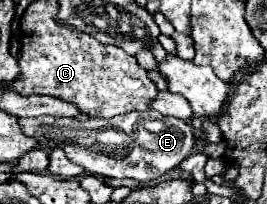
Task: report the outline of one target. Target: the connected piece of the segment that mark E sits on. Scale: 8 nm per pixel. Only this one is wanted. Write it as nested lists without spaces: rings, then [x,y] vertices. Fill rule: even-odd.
[[[146,110],[142,114],[128,112],[116,118],[88,120],[54,116],[20,118],[20,124],[28,136],[40,142],[40,146],[66,150],[68,158],[84,166],[86,172],[112,178],[134,178],[140,182],[160,178],[164,172],[176,168],[194,152],[196,144],[196,136],[190,124],[180,118],[156,114],[154,110]]]

